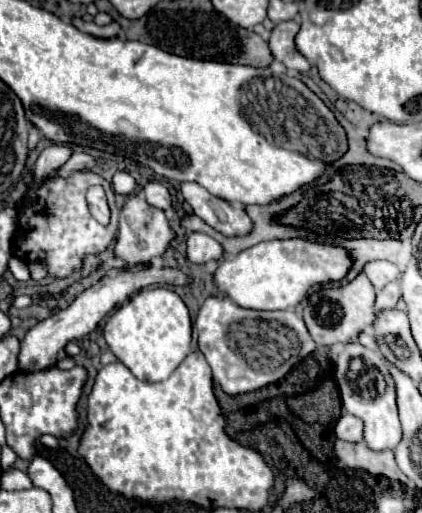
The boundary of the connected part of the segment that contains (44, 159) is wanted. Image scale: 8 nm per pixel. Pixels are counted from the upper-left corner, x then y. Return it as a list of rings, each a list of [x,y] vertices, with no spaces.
[[[53,144],[49,148],[45,148],[39,158],[37,158],[37,164],[35,164],[35,180],[39,182],[43,176],[47,176],[51,170],[57,170],[61,168],[69,158],[71,158],[73,150],[69,146],[63,146],[63,144]]]

